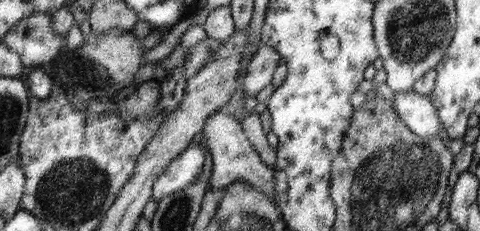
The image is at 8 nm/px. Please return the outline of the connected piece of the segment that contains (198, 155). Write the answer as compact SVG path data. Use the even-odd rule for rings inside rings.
M191 143L171 160L169 166L163 170L153 188L153 199L159 201L175 191L179 191L193 184L196 177L202 172L207 154L200 144Z

